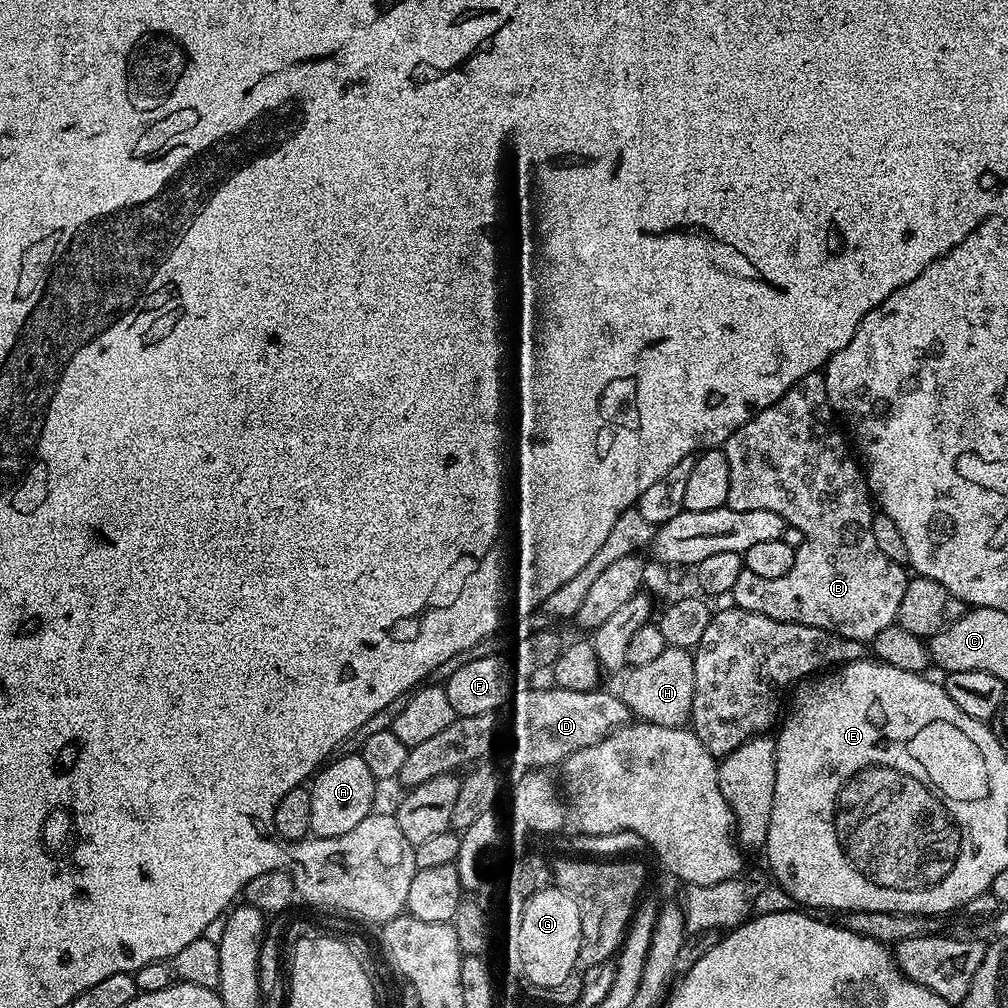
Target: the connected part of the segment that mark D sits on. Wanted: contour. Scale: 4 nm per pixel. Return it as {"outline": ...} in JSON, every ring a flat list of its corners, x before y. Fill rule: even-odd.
{"outline":[[520,688,511,693,512,721,508,724,508,740,512,743,512,760,520,770,548,770,551,764,563,765,572,752,594,746,617,728,629,723,628,707,615,691]]}

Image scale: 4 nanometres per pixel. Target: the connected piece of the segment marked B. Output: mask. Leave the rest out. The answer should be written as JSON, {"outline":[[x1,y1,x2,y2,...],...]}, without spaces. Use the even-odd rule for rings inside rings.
{"outline":[[820,372,806,374,806,378,790,386,774,406,762,410,750,418,750,422,734,430,722,450,730,466,727,507,739,512,774,510,774,514,784,519,785,525,798,527,805,535,805,541,796,549,794,566,790,566,782,578,758,578,758,574,748,571,738,574,738,582,734,582,734,590,730,593,735,607,754,614,766,614,766,618,814,626,830,630,842,638,865,642,875,640,882,630,896,623,898,606,902,606,902,594,906,594,910,576,905,565,890,562,890,558,886,558,874,543,874,501,865,473,850,451,849,441,832,411,826,382]]}

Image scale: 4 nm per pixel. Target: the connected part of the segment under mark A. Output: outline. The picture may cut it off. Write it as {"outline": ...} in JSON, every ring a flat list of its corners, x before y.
{"outline":[[358,754,339,756,329,759,315,773,310,784,310,826,312,827,311,835,313,837,347,834,354,826,358,825,358,822,362,822,364,818,374,812,372,803,376,800,376,788,378,788,378,781,374,778,374,774,370,774,370,769,366,767,366,762,362,762,362,758]]}

